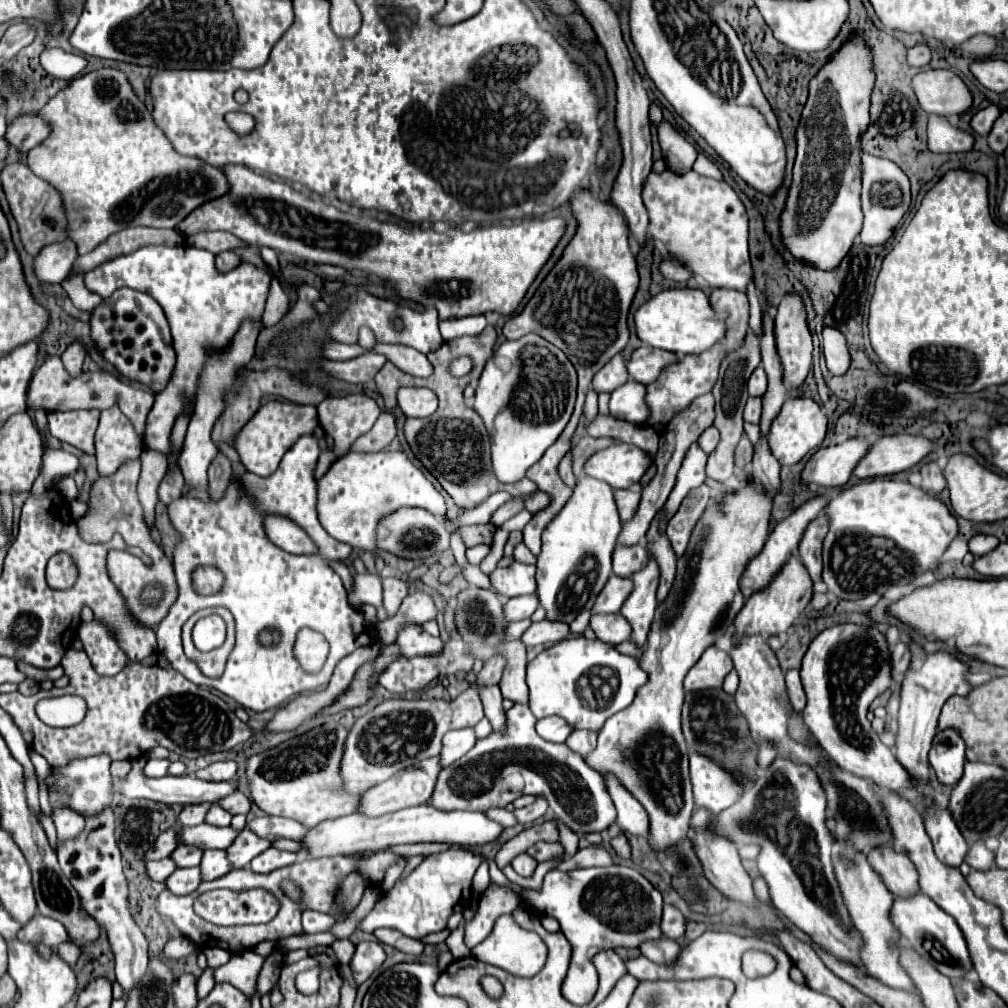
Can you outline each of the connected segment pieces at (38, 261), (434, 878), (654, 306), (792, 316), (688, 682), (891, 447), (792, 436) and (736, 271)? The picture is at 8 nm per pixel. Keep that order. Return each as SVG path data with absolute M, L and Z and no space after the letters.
M59 241L53 245L45 245L41 253L33 259L35 277L43 285L57 285L69 273L73 261L77 257L73 241Z
M449 849L429 855L405 881L397 881L395 887L381 897L373 911L359 923L358 930L373 933L377 927L399 929L407 937L421 939L433 931L443 931L453 913L466 908L472 898L471 879L483 857L471 849Z
M683 287L667 289L643 303L635 313L635 327L639 339L651 347L679 355L699 355L725 337L725 317L727 313L713 311L709 297L701 289Z
M787 293L781 299L777 307L777 315L775 315L775 337L777 337L777 351L781 357L785 383L789 387L799 387L805 381L807 373L811 371L811 351L813 351L813 337L807 327L807 313L805 313L801 295Z
M715 645L709 647L701 659L689 669L685 675L685 689L711 689L721 687L725 675L733 669L729 653L717 649Z
M885 435L871 443L869 453L853 469L853 477L883 477L911 469L925 455L929 455L933 443L923 435Z
M795 397L783 403L779 417L773 421L773 427L769 433L769 447L781 465L795 465L809 451L815 451L823 443L825 433L827 433L827 417L821 411L819 403L815 403L813 399Z
M665 169L663 173L651 171L643 185L643 203L649 213L651 237L663 241L671 257L677 257L677 261L685 261L685 265L693 269L693 275L703 277L711 287L745 291L753 275L751 263L749 263L749 251L747 251L747 211L739 195L733 191L729 183L703 177L695 171L683 173L683 175L673 173L669 169Z

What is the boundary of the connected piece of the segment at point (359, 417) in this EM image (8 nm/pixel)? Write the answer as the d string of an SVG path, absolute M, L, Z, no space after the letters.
M369 395L327 397L317 405L319 423L333 437L333 451L338 457L349 452L351 445L367 433L377 421L381 409Z

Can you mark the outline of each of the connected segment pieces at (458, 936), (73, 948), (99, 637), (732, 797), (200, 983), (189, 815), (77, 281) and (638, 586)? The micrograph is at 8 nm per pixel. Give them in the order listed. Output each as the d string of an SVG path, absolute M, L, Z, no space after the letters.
M465 921L447 937L447 947L449 947L449 951L451 951L451 955L455 957L455 959L463 959L463 957L469 957L471 955L471 951L465 947L465 943L463 943L463 925L465 925Z
M61 943L61 945L57 947L57 953L59 953L69 965L75 965L77 957L81 955L81 949L79 949L77 945L73 945L73 943Z
M99 621L81 623L79 639L83 641L83 645L87 649L87 657L97 673L117 675L127 665L125 653L119 649L119 645L113 639L113 635L109 633L109 629L105 625L101 625Z
M691 753L691 783L693 783L693 797L695 805L705 807L709 813L717 815L733 805L739 797L743 787L733 781L717 763L709 757Z
M207 967L197 980L198 1000L205 998L215 986L214 970Z
M201 803L201 805L183 805L179 817L177 817L177 825L181 827L191 827L191 825L199 825L205 819L205 813L209 809L209 803Z
M79 275L79 277L73 277L73 279L69 279L69 281L63 281L61 285L63 285L63 289L67 291L67 295L69 295L69 299L73 301L73 305L79 307L81 311L93 311L93 309L101 303L101 297L99 297L99 295L89 293L89 289L85 287L81 275Z
M651 559L647 563L647 567L637 571L631 579L635 583L635 589L629 595L629 599L623 603L621 615L631 625L631 637L629 639L637 645L637 649L641 649L647 641L647 633L649 633L649 627L653 623L653 613L657 607L657 599L655 599L655 591L659 585L657 563Z

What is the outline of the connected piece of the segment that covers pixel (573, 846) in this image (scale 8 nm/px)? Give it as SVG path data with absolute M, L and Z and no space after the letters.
M553 819L555 823L557 823L557 829L559 829L559 833L561 833L561 841L563 841L563 847L565 847L565 851L569 851L569 855L575 855L575 851L577 851L577 835L567 827L567 825L563 825L561 821L557 821L557 819Z

